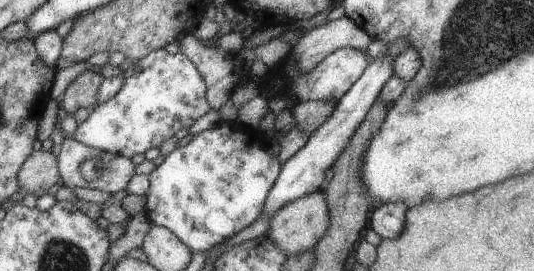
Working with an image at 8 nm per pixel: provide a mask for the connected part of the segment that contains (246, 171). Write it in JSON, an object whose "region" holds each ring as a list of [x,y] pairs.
{"region":[[[224,122],[204,130],[186,146],[177,146],[149,175],[148,218],[173,232],[193,253],[222,244],[250,226],[262,212],[264,200],[278,178],[281,164],[268,150],[264,132]]]}

